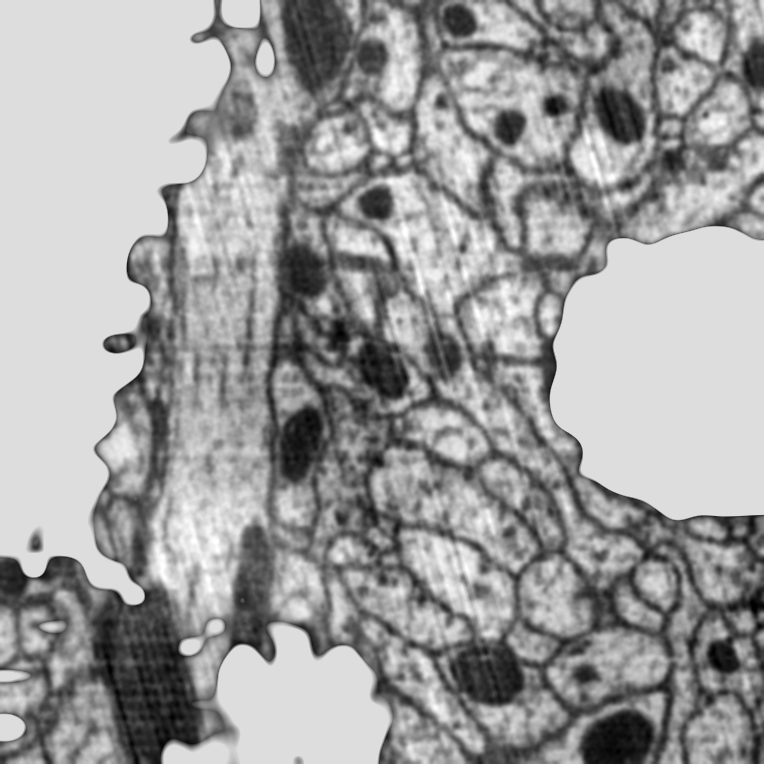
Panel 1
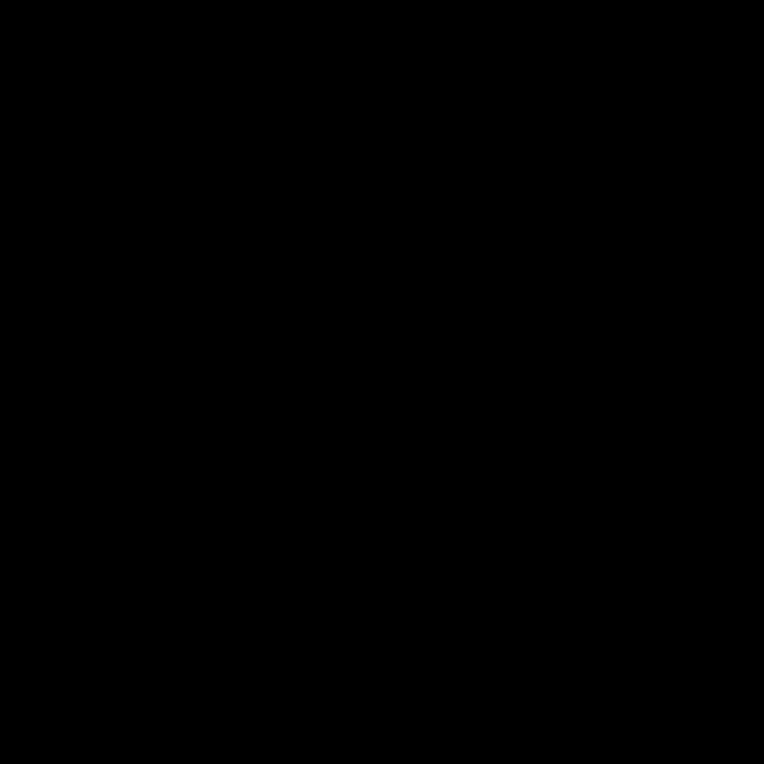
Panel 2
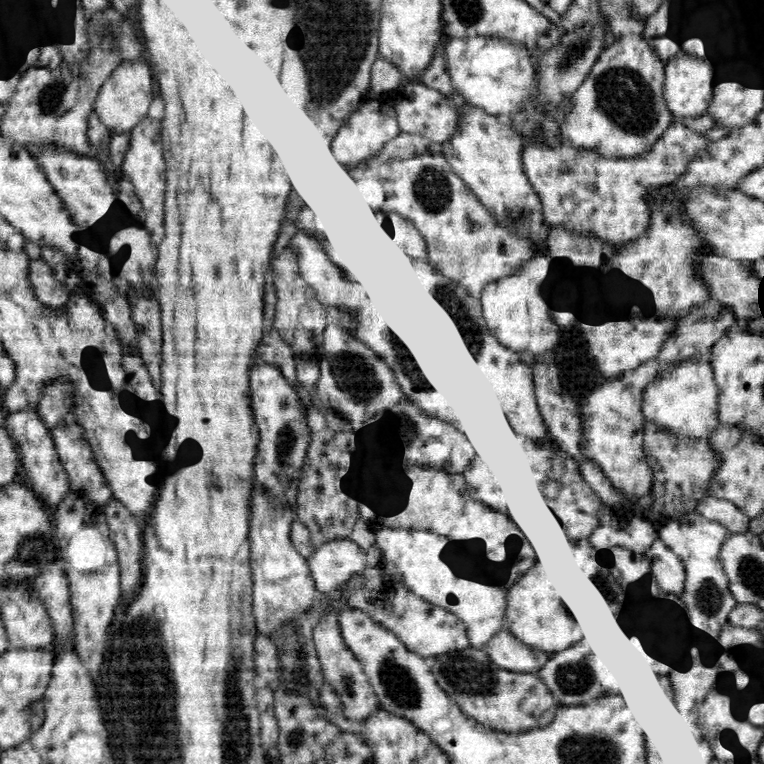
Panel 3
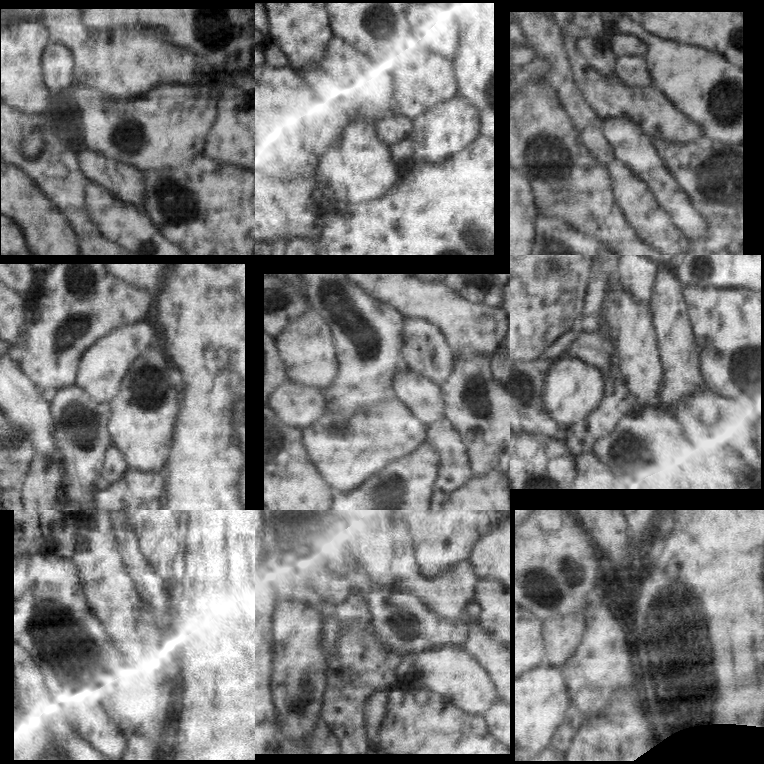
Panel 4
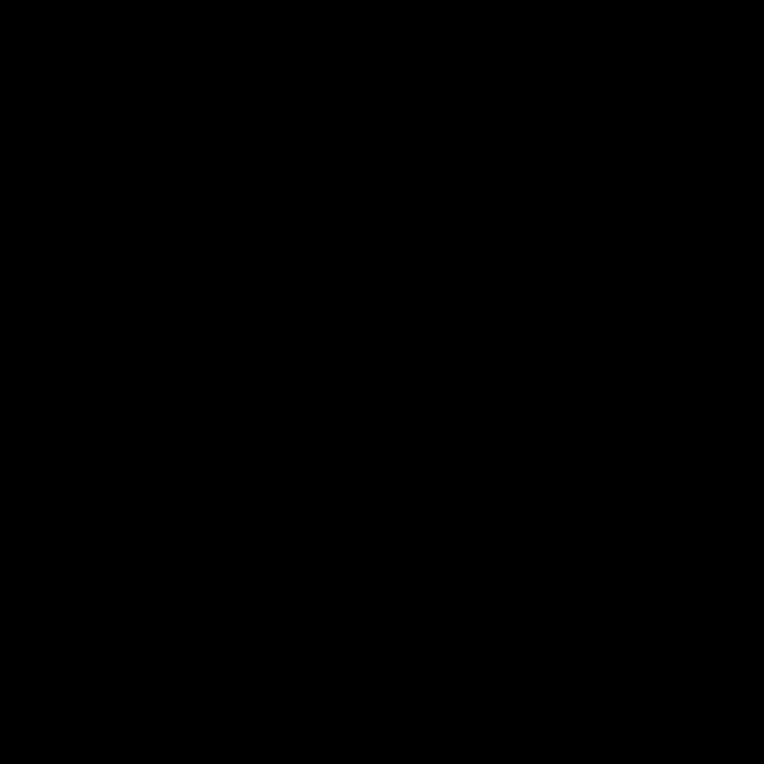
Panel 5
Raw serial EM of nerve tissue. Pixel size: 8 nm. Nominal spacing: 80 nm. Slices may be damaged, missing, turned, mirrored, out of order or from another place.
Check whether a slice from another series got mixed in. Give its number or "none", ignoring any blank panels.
none

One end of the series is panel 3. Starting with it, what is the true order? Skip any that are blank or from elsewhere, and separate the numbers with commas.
3, 1, 4

